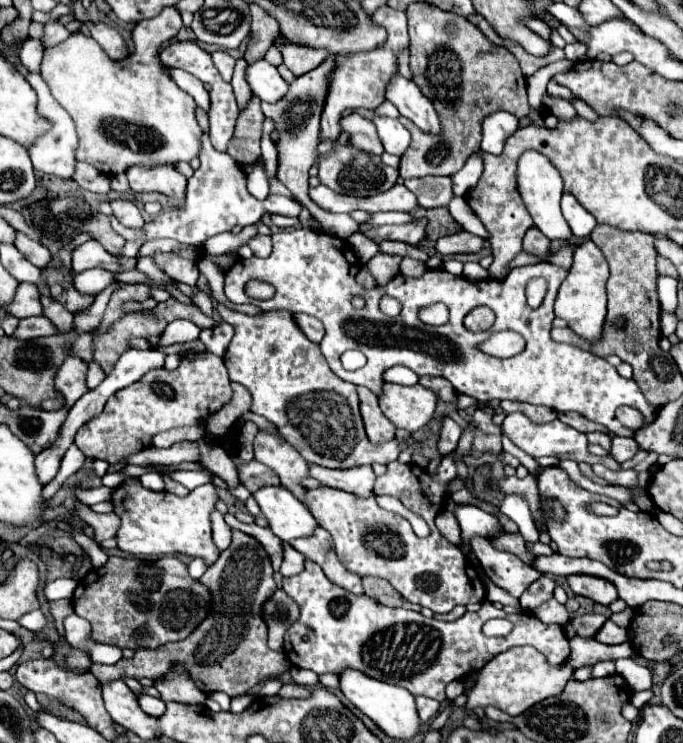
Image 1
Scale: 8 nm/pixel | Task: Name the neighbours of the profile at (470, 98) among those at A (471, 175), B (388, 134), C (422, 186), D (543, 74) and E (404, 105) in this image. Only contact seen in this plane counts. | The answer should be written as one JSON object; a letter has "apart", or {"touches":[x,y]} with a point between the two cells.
{"A":{"touches":[465,162]},"B":{"touches":[410,139]},"C":{"touches":[428,175]},"D":{"touches":[526,96]},"E":{"touches":[433,107]}}

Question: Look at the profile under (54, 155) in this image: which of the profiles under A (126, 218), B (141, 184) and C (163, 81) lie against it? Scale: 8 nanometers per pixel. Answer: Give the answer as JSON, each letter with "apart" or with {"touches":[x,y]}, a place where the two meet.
{"A":"apart","B":"apart","C":{"touches":[64,110]}}

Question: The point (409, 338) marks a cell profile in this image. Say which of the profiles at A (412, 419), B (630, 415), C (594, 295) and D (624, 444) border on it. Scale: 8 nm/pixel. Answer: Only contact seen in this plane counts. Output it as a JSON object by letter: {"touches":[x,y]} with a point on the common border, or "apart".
{"A":{"touches":[381,389]},"B":{"touches":[631,407]},"C":{"touches":[557,294]},"D":{"touches":[622,436]}}

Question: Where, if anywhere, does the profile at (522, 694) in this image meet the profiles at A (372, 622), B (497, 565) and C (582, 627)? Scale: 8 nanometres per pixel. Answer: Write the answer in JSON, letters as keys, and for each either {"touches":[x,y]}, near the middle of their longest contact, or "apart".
{"A":{"touches":[524,645]},"B":"apart","C":"apart"}

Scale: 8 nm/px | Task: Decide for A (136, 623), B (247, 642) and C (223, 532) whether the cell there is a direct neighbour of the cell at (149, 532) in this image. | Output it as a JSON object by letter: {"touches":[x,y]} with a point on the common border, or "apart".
{"A":{"touches":[161,556]},"B":{"touches":[215,561]},"C":{"touches":[211,530]}}

